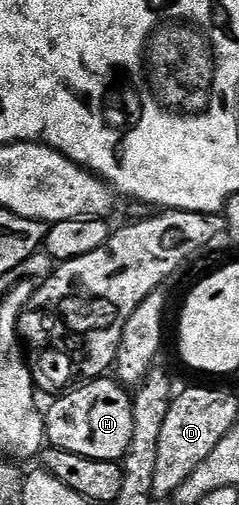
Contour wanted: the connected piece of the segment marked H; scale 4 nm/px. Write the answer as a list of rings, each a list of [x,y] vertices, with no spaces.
[[[97,377],[79,385],[77,391],[69,390],[53,398],[56,400],[52,408],[44,415],[47,442],[58,449],[98,461],[123,460],[126,449],[130,449],[130,437],[134,437],[133,396],[129,392],[127,395],[124,392],[127,390],[112,377]]]

